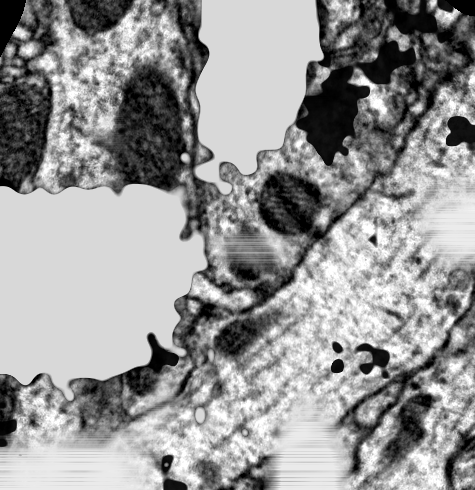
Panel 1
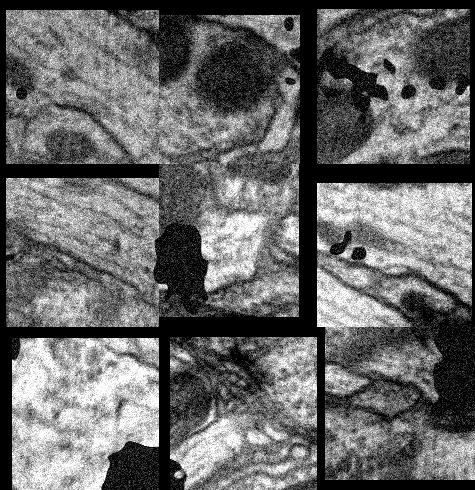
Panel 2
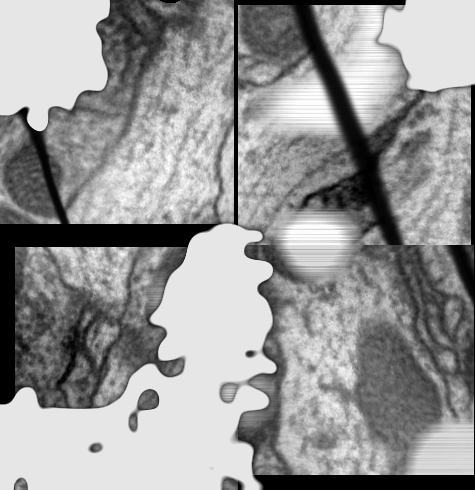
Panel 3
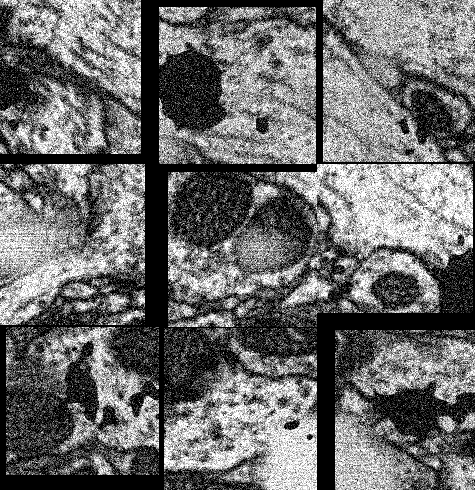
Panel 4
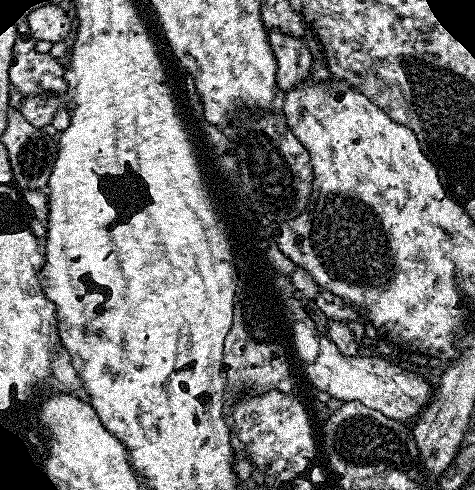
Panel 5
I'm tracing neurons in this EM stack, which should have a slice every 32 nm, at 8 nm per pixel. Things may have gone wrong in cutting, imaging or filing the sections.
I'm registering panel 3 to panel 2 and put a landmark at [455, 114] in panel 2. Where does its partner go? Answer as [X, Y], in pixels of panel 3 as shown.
[324, 366]

